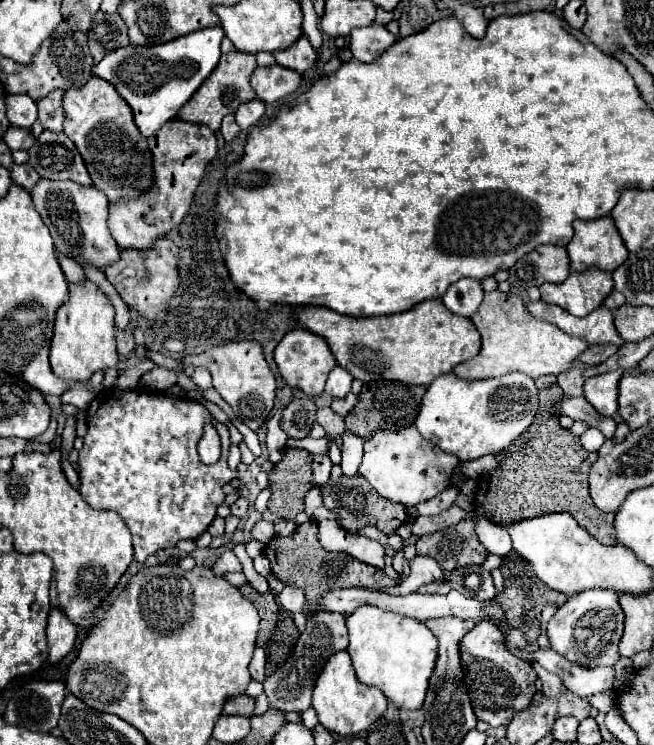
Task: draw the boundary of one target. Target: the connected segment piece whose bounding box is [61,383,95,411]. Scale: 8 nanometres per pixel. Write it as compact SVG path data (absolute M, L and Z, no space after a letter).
M81 383L73 385L71 391L67 391L67 393L61 395L63 403L71 403L71 405L75 405L75 407L81 409L81 411L85 411L85 409L89 407L89 403L93 401L93 397L95 397L95 395L93 395L85 385L81 385Z

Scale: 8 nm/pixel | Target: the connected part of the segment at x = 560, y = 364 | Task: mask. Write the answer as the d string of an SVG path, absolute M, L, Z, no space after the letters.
M485 293L481 307L471 317L471 321L481 335L481 351L473 359L453 367L453 373L463 379L491 379L515 371L525 373L531 379L537 379L541 375L557 375L559 371L567 371L577 355L587 349L587 343L583 339L571 337L559 331L555 325L531 317L521 297L513 293Z

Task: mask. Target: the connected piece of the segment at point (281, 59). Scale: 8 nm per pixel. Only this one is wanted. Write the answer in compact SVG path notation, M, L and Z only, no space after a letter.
M301 35L301 39L299 39L295 45L291 45L289 49L275 51L273 57L275 57L275 61L277 61L279 65L283 65L283 67L287 67L287 69L293 69L293 71L297 71L297 73L301 73L301 75L303 75L307 69L311 69L311 67L315 65L315 61L317 61L317 53L315 53L315 49L311 47L307 35Z

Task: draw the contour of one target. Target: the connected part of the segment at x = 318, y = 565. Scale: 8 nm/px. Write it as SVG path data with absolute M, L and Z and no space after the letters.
M310 520L298 526L291 537L273 537L265 547L265 557L271 561L273 575L283 585L297 585L305 591L305 599L309 603L319 603L321 595L331 589L345 589L345 587L373 587L373 589L387 589L393 587L393 579L385 575L383 569L365 565L351 555L345 553L329 553L321 547L317 537L317 523Z

